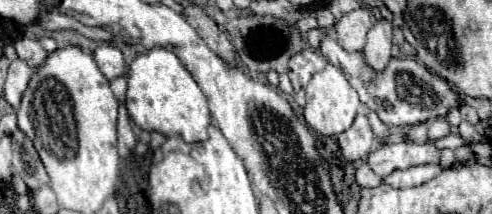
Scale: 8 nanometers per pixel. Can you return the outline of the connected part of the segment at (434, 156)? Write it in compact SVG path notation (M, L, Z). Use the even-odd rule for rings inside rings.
M393 142L393 144L383 144L375 152L369 154L367 162L371 170L383 180L389 176L395 168L411 168L411 166L421 166L421 164L439 164L441 150L433 142L425 144L415 144L415 142Z

